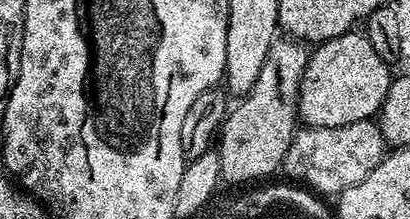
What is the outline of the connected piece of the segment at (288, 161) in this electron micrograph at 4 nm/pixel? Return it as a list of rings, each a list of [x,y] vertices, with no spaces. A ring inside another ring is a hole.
[[[372,119],[354,121],[345,127],[305,126],[293,135],[292,144],[284,154],[282,171],[289,175],[289,180],[299,181],[305,188],[321,196],[336,197],[370,174],[385,154],[386,144],[380,124]]]

